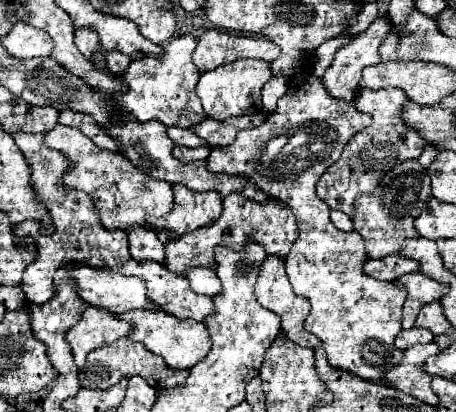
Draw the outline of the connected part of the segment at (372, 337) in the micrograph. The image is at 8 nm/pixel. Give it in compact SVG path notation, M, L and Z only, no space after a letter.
M302 73L290 79L288 91L278 99L276 111L260 127L252 131L240 131L232 145L212 149L208 157L208 169L216 173L240 173L252 179L256 187L260 187L266 195L284 201L292 209L300 235L294 241L290 253L286 255L286 273L294 293L310 301L310 313L304 321L304 329L314 333L322 341L324 351L328 355L328 363L332 367L346 369L376 385L388 385L386 371L390 371L404 355L400 349L394 347L394 337L402 329L400 319L406 289L398 281L376 281L374 277L368 277L364 273L364 263L368 261L368 257L362 235L358 231L344 233L336 229L330 221L330 207L314 191L316 181L322 177L328 165L340 159L344 145L372 121L368 113L356 109L358 91L360 89L354 91L352 101L344 101L330 97L322 79L314 73Z

